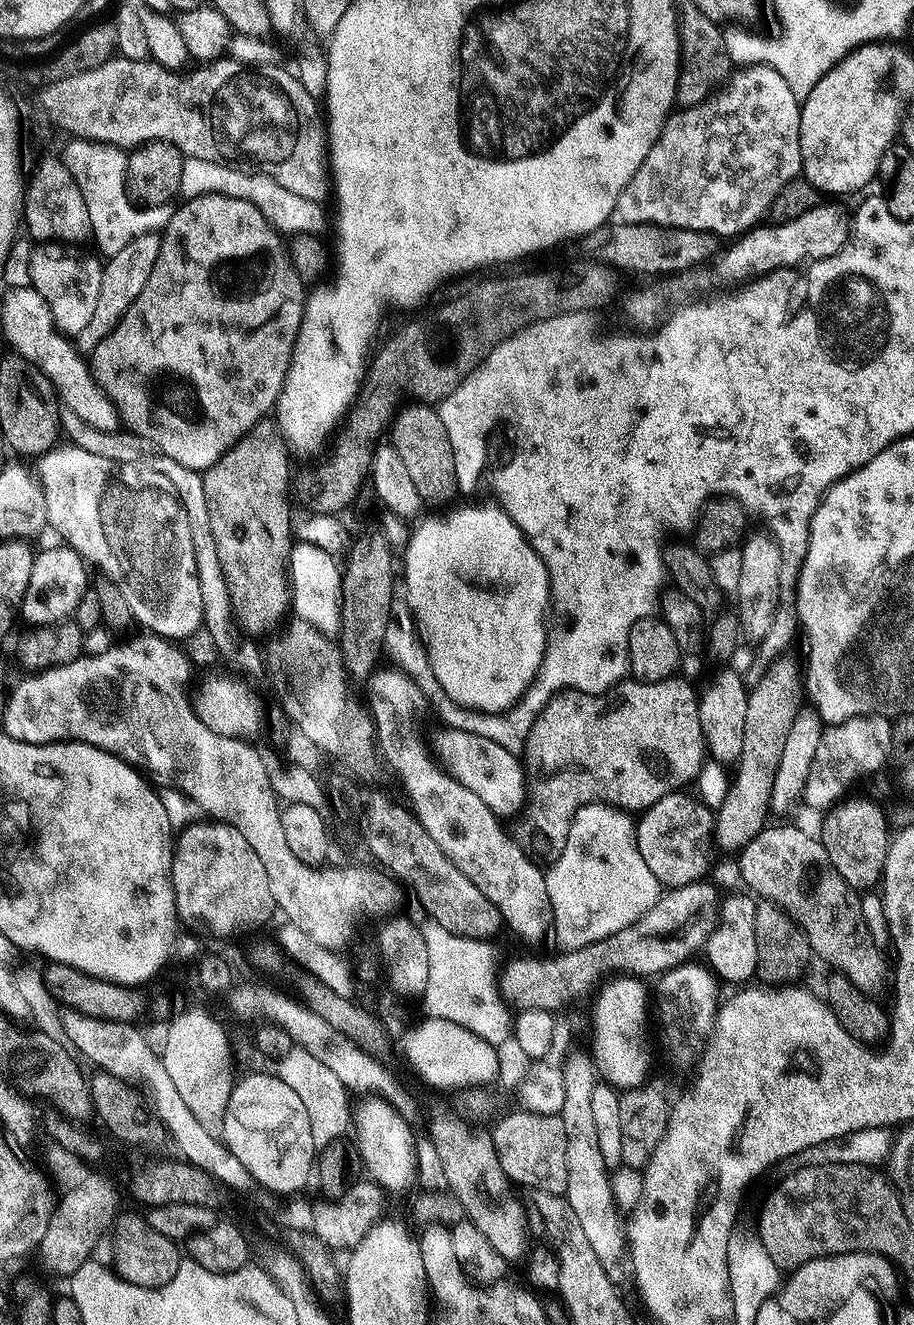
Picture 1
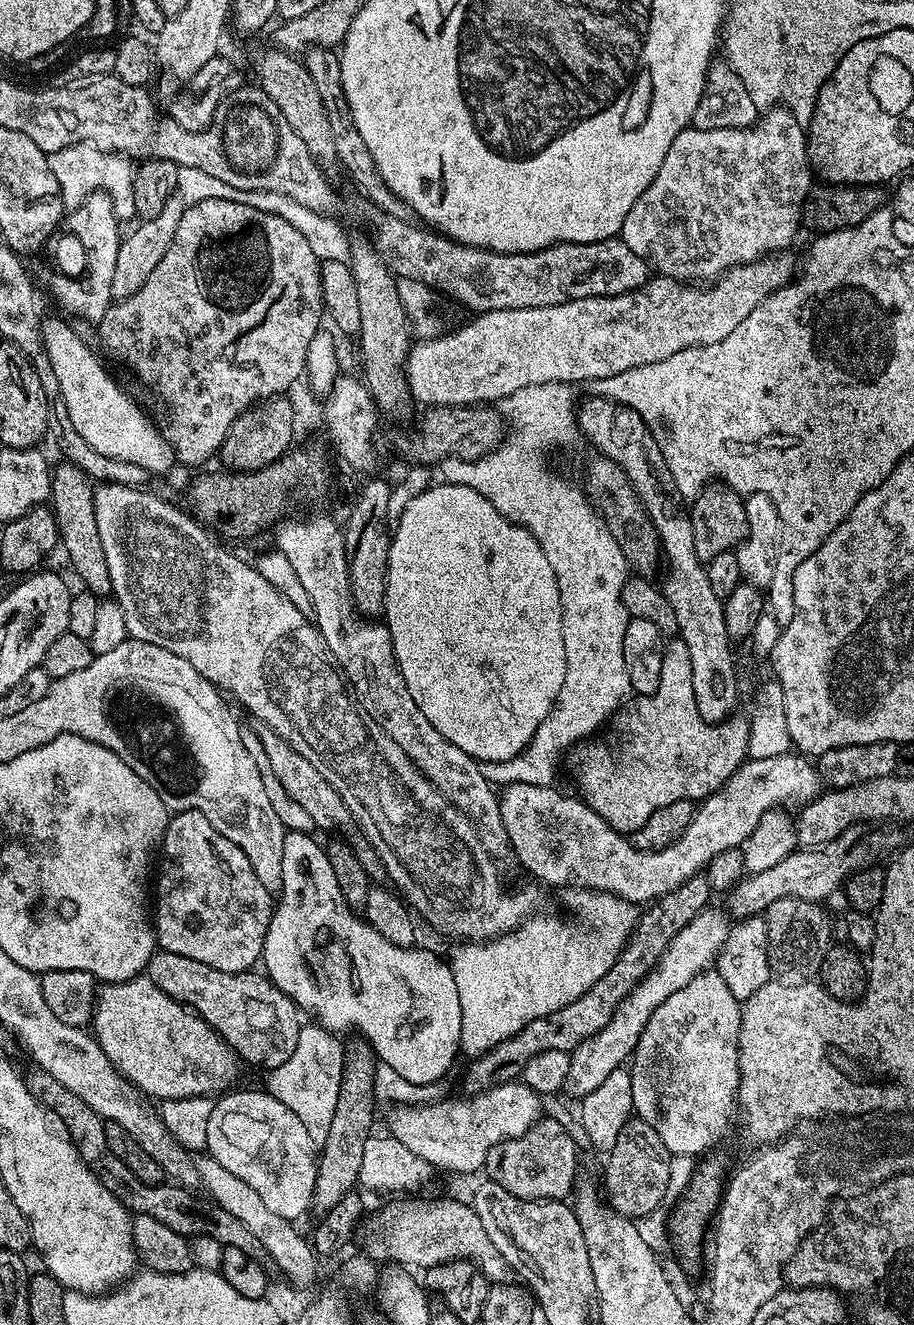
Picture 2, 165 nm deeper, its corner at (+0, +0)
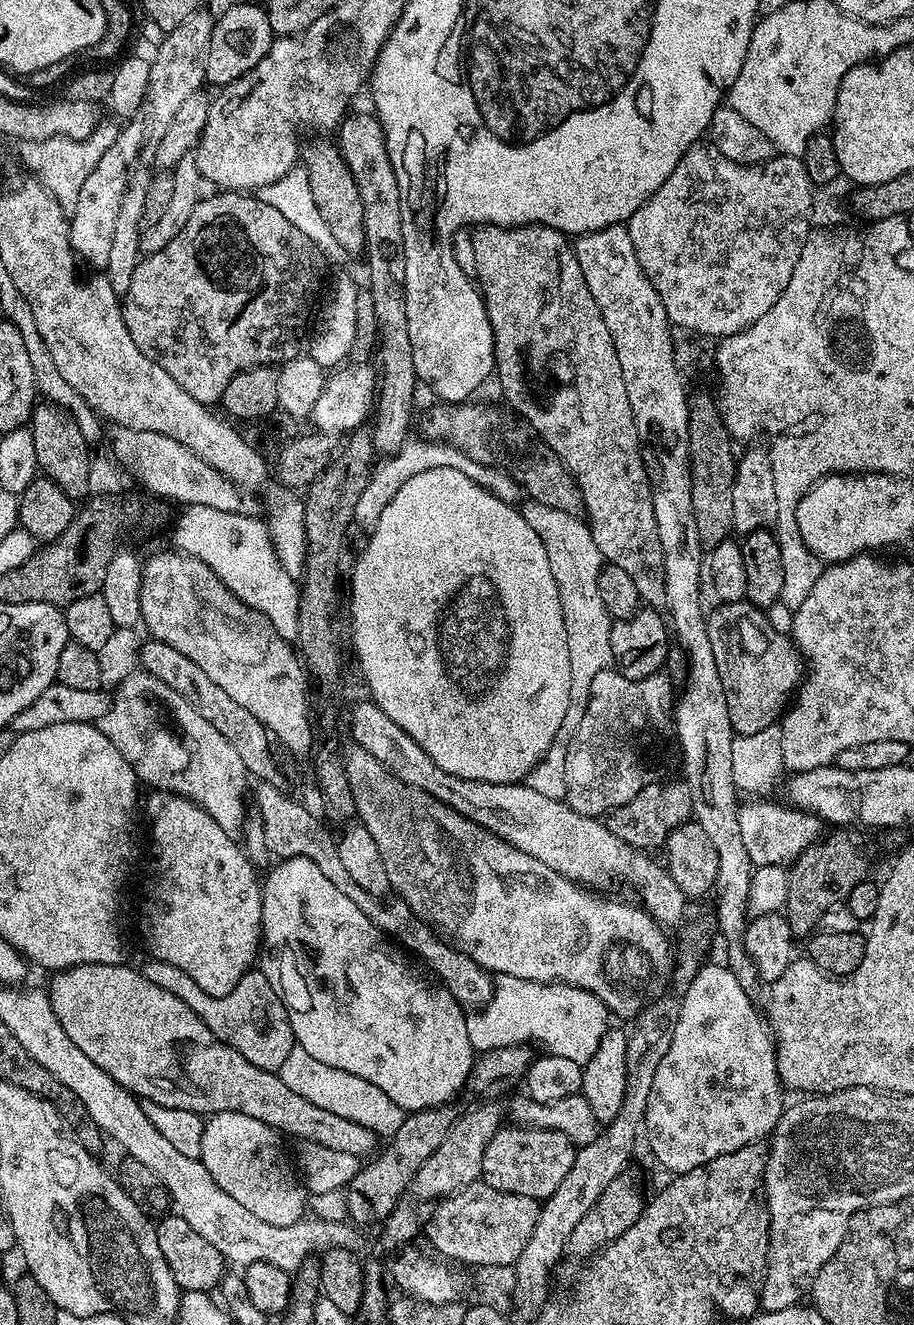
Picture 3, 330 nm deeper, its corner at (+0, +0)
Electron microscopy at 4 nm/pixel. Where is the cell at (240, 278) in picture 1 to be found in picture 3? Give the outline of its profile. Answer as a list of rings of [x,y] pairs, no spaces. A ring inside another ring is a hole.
[[[231,190],[215,194],[197,202],[186,226],[162,250],[140,259],[130,290],[122,297],[126,330],[134,338],[134,346],[158,362],[186,394],[194,394],[198,402],[209,406],[215,400],[223,401],[226,386],[242,370],[281,366],[301,355],[300,331],[308,324],[326,263],[320,247],[274,206],[266,206],[252,194]]]

